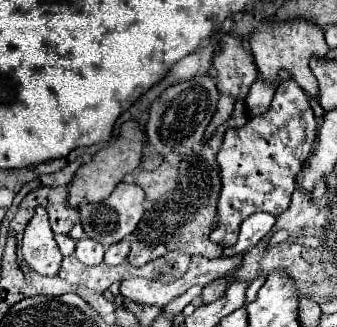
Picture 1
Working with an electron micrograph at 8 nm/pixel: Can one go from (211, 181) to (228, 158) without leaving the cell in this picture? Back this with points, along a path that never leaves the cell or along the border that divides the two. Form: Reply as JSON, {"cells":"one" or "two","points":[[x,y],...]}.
{"cells":"two","points":[[210,236],[218,226],[217,204],[222,188],[221,169],[217,162],[217,154],[220,152],[225,132],[228,129]]}

